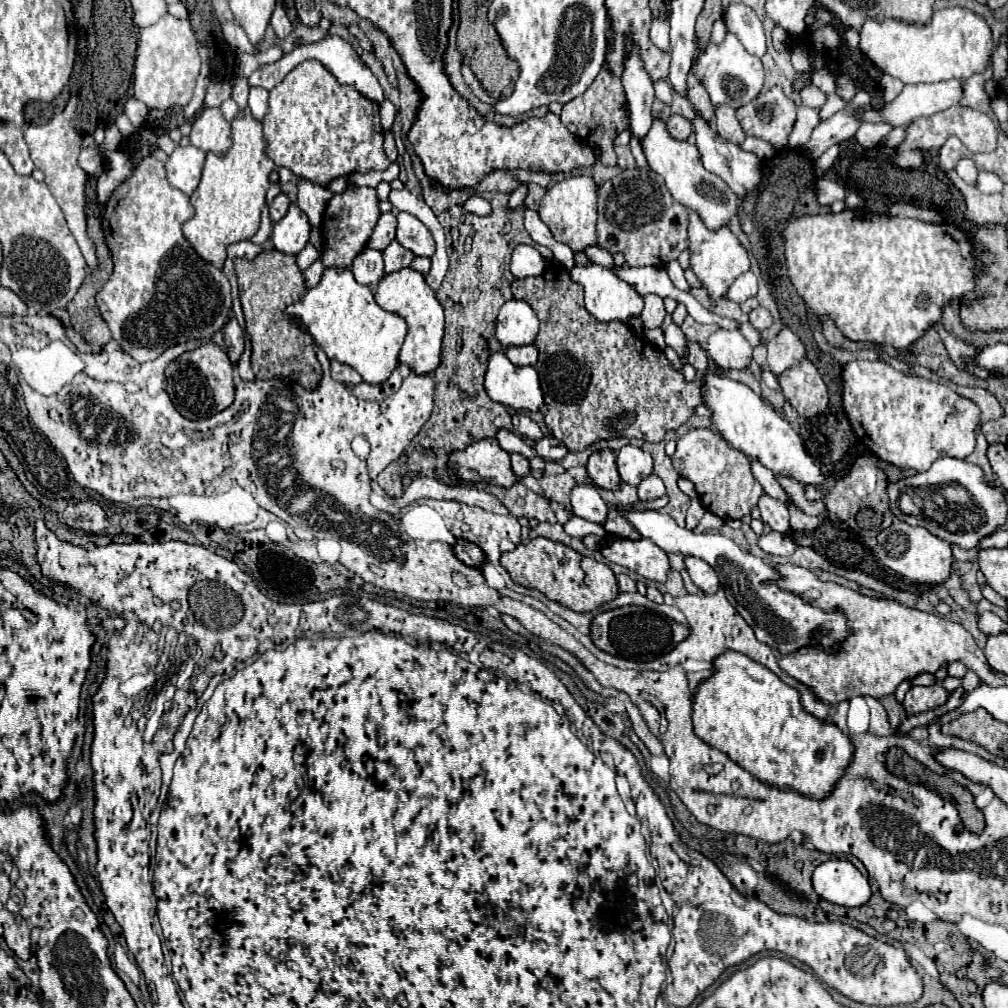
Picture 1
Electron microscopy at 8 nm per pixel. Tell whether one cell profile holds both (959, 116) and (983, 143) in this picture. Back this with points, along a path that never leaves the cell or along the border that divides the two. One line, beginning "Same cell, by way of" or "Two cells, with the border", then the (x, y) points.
Same cell, by way of (967, 129)

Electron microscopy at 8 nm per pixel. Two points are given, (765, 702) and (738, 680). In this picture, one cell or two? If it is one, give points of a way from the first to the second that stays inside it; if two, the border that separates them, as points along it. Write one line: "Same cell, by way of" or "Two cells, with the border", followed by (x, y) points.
Same cell, by way of (752, 688)

